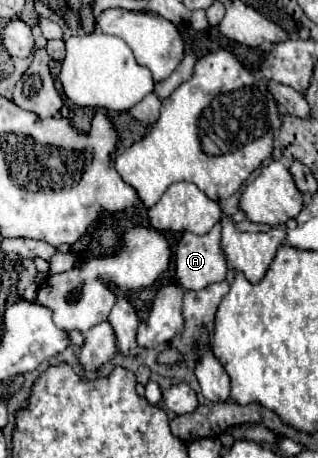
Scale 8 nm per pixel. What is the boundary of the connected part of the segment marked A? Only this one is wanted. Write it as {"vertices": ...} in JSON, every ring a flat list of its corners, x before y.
{"vertices":[[217,223,209,233,195,237,183,233,175,249,175,275,185,289,205,289,211,283,225,281,227,265,219,249,221,225]]}

